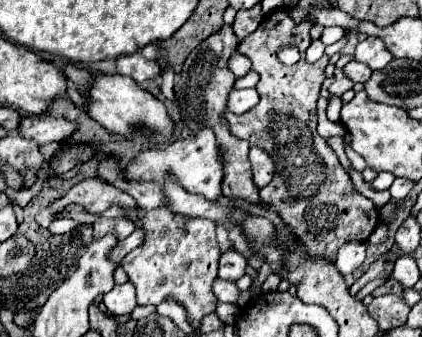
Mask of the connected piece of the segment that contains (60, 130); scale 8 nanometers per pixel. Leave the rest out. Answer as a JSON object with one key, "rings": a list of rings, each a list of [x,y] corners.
{"rings":[[[42,115],[42,117],[24,117],[18,131],[26,139],[34,139],[38,145],[46,145],[66,141],[76,131],[76,125],[64,117]]]}

